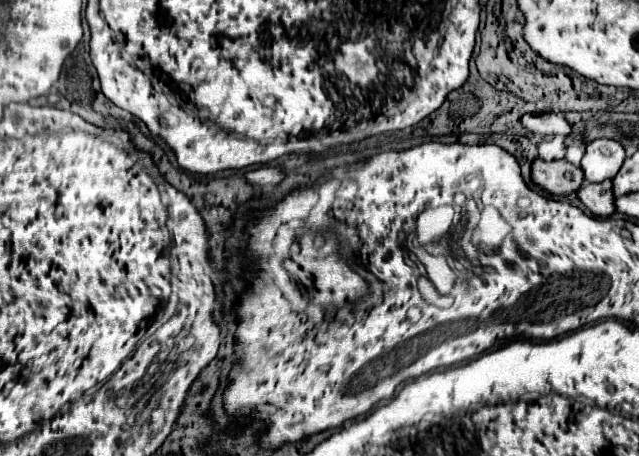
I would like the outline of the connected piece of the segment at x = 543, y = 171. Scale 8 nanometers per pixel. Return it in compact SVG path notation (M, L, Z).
M536 159L532 165L532 179L552 195L572 195L584 185L584 173L580 167L560 161Z

